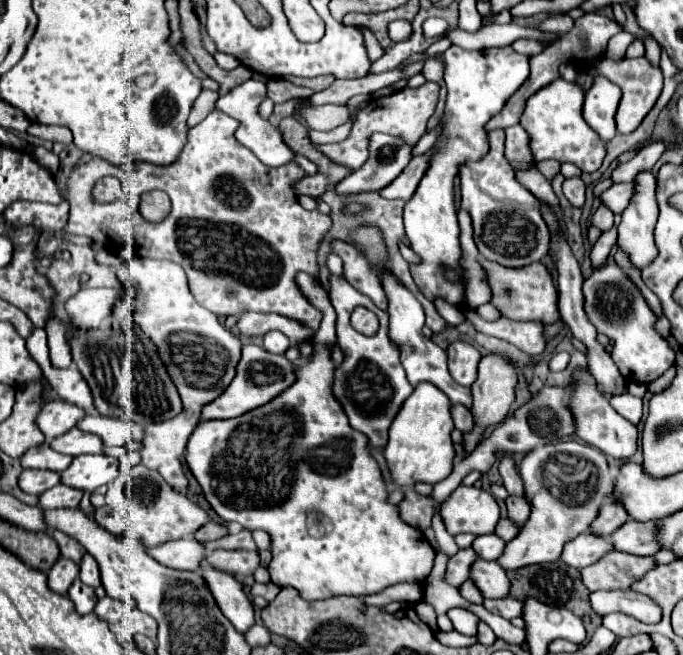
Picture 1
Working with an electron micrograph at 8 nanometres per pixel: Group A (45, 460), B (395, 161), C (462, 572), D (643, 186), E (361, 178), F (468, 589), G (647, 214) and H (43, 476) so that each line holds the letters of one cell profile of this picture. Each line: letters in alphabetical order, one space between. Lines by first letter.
A
B E
C
D G
F
H

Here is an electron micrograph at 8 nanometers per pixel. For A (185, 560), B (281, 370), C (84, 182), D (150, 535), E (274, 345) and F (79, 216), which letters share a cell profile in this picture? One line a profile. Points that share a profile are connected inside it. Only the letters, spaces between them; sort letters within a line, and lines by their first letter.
A
B
C F
D
E

